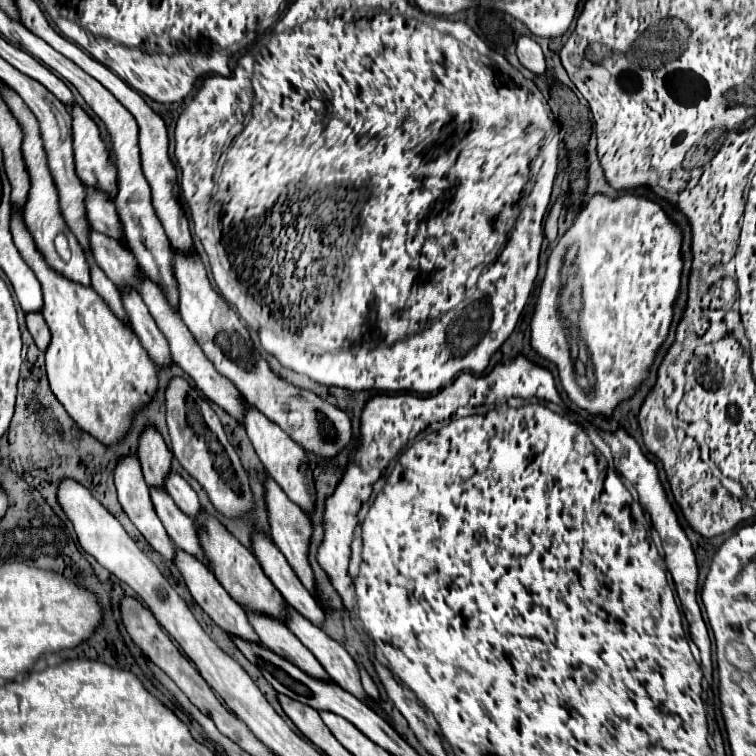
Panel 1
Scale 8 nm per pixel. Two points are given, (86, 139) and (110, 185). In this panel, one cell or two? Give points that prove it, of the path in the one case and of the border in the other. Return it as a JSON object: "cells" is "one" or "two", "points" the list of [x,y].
{"cells":"one","points":[[97,163]]}

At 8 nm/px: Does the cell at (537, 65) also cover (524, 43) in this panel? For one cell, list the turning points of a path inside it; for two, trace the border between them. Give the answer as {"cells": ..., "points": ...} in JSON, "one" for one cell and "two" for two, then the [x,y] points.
{"cells":"one","points":[[530,54]]}

